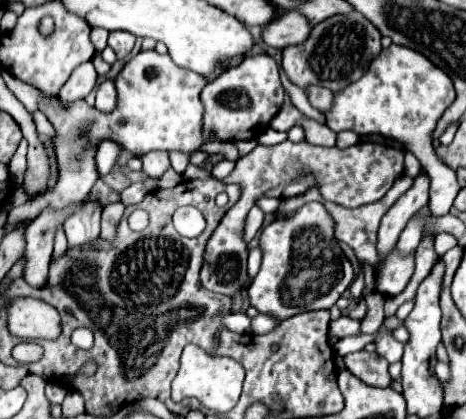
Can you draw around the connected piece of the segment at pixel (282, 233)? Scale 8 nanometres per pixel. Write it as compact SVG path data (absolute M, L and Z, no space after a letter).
M319 201L305 203L289 217L277 215L259 239L263 261L247 295L259 313L271 313L277 319L289 319L303 311L331 309L351 285L355 273L335 237L335 223Z

